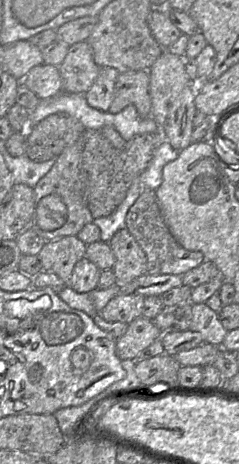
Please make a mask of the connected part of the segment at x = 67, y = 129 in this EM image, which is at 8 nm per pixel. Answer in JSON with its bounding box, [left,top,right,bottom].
[25,113,85,162]

